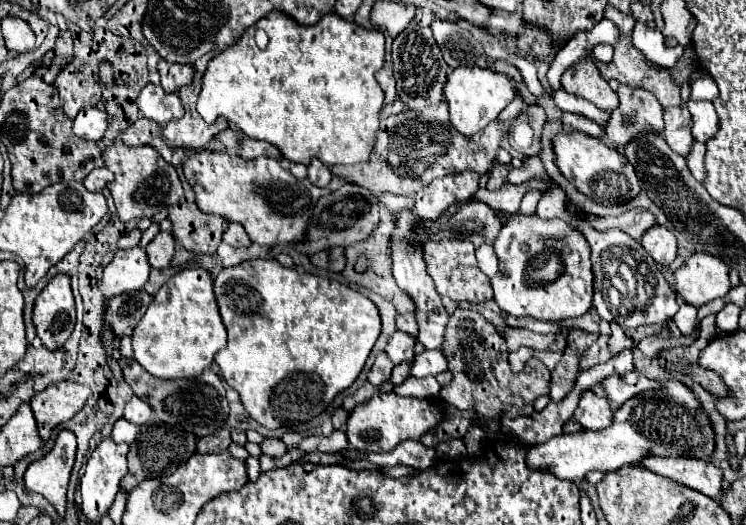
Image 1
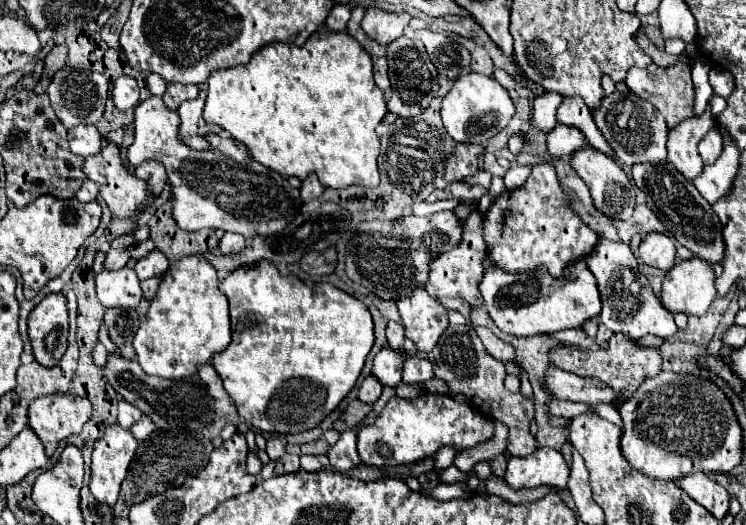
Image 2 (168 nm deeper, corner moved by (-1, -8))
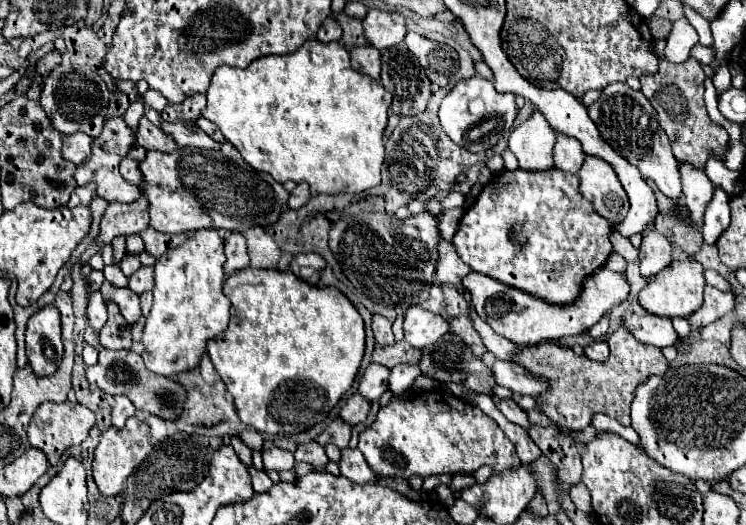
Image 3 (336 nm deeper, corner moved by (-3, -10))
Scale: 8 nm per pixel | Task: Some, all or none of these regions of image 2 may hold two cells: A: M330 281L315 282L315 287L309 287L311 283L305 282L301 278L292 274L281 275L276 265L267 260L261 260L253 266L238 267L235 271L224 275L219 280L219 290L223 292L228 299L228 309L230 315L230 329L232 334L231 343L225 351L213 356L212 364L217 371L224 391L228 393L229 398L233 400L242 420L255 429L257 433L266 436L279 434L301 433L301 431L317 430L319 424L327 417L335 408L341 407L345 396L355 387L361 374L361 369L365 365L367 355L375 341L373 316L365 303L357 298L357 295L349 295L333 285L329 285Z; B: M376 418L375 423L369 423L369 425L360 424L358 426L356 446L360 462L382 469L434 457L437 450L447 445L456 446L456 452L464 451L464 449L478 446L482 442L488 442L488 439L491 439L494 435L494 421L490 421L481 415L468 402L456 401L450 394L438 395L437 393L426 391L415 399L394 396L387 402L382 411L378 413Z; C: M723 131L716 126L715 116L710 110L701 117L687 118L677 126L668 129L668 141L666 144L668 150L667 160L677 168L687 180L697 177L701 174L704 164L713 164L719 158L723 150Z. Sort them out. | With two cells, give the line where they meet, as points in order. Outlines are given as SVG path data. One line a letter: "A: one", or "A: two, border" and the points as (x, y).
A: one
B: one
C: two, border (716, 127), (713, 127), (698, 142), (697, 150), (703, 164)

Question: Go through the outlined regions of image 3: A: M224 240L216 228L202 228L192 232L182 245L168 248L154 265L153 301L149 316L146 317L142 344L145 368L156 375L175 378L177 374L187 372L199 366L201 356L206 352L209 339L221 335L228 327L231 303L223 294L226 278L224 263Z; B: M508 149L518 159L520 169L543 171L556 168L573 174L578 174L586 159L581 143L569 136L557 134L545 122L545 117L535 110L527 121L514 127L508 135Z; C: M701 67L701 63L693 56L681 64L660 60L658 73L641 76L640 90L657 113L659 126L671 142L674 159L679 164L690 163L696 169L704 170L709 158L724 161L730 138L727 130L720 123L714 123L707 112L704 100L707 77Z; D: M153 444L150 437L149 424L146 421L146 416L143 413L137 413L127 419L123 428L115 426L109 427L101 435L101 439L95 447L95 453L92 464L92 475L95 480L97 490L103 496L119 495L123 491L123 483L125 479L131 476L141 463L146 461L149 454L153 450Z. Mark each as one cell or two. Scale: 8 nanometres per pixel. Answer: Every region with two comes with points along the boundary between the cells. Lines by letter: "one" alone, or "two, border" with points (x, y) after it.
A: one
B: two, border (558, 134), (553, 146), (554, 167)
C: one
D: one

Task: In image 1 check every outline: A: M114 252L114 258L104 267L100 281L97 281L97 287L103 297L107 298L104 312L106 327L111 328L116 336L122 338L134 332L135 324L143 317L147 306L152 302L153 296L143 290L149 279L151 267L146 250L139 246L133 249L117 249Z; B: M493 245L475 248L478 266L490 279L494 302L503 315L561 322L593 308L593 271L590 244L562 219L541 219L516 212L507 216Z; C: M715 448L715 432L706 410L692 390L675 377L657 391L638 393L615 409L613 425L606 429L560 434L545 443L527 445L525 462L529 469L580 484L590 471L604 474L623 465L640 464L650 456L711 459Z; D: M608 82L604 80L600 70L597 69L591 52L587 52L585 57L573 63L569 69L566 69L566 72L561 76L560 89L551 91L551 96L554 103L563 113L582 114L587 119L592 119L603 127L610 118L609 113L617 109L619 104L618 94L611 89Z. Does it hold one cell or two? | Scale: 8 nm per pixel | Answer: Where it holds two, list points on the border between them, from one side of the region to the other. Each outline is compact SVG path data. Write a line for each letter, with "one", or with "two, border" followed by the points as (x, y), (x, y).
A: two, border (142, 290), (122, 292), (107, 298)
B: two, border (493, 245), (497, 256), (497, 271), (488, 277)
C: one
D: two, border (561, 87), (567, 92), (581, 96), (609, 112)

